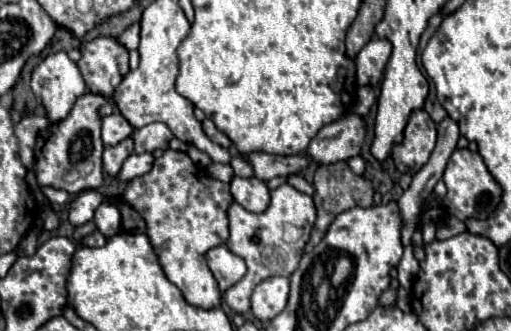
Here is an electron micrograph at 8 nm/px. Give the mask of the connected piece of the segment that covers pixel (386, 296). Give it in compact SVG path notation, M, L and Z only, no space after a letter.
M391 281L391 285L381 293L381 297L379 297L379 305L381 305L381 307L391 307L391 305L395 305L397 289L399 289L399 283L397 283L397 281Z

